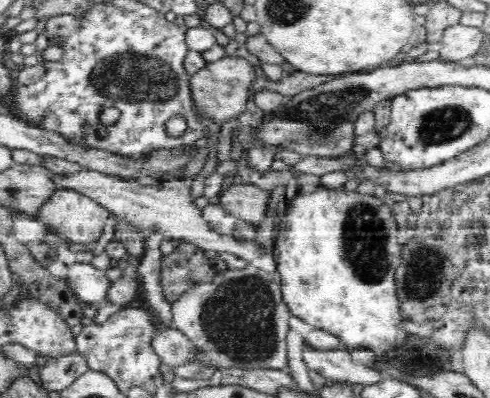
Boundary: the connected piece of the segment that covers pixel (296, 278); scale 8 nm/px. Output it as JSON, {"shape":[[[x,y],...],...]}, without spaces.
{"shape":[[[321,183],[320,187],[316,187],[316,191],[312,191],[312,193],[301,193],[298,191],[297,195],[287,202],[286,213],[284,213],[281,223],[278,223],[278,231],[276,231],[273,241],[274,247],[276,246],[276,249],[278,249],[278,257],[276,257],[277,277],[283,301],[286,303],[289,312],[316,328],[322,328],[337,335],[345,342],[345,347],[349,350],[367,348],[374,351],[375,354],[386,353],[386,351],[392,350],[402,344],[408,329],[406,329],[406,323],[400,319],[398,311],[395,269],[400,265],[403,248],[397,241],[399,228],[397,227],[396,219],[394,219],[394,212],[384,203],[384,199],[376,197],[374,193],[366,193],[365,195],[358,193],[357,190],[344,191],[344,187],[332,188],[330,186],[322,186]]]}

